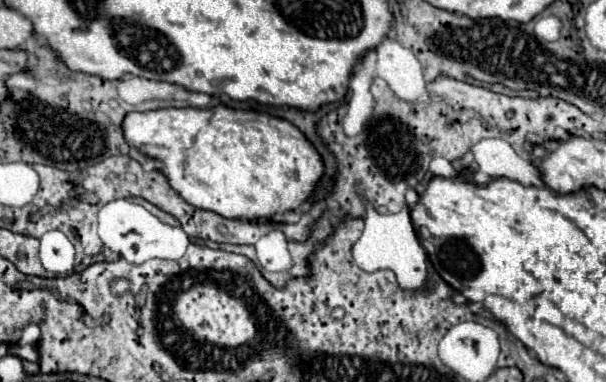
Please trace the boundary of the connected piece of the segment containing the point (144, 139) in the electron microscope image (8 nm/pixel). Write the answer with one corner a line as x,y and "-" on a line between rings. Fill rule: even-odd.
223,105
219,107
211,107
211,109
155,109
155,111
145,111
145,113
129,113
123,121
123,133
129,145
137,147
141,153
145,153
147,157
153,157
157,161
163,163
163,173
167,175
171,187
193,207
201,207
201,209
209,209
219,213
221,217
227,219
245,219
245,221
257,221
257,219
271,219
273,215
283,215
287,211
295,211
299,209
317,189
319,179
325,175
325,163
319,155
319,151
315,149
315,145
289,121
285,119
277,119
271,117
267,113
255,113
255,111
235,111
235,109
227,109

